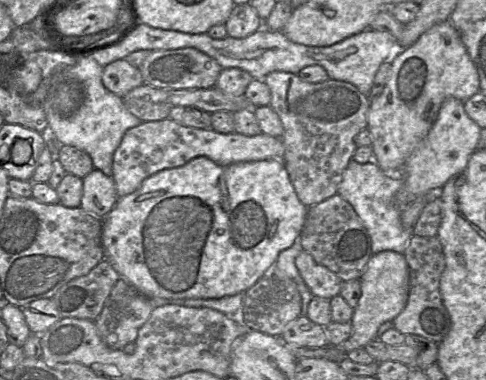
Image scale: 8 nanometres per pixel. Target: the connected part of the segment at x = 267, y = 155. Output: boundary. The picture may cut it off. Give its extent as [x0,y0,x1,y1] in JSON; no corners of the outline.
[112,118,285,197]

